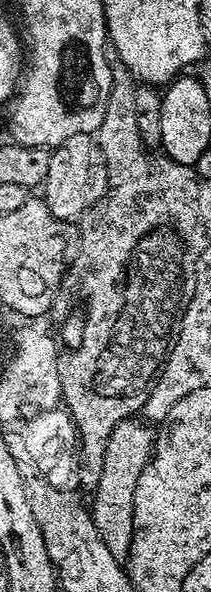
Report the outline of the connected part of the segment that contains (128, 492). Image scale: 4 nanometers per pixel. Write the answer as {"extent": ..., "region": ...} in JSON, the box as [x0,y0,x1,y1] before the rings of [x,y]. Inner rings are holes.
{"extent":[90,426,154,561],"region":[[[151,426],[147,429],[126,429],[126,435],[114,433],[114,437],[110,437],[110,441],[106,441],[106,453],[102,461],[102,477],[94,488],[93,495],[96,496],[93,497],[92,503],[90,499],[90,510],[94,525],[98,529],[98,537],[102,537],[106,549],[110,549],[110,553],[114,553],[114,557],[121,561],[127,560],[130,553],[130,541],[134,533],[134,489],[136,482],[142,473],[142,469],[151,459],[153,450],[154,431]]]}

